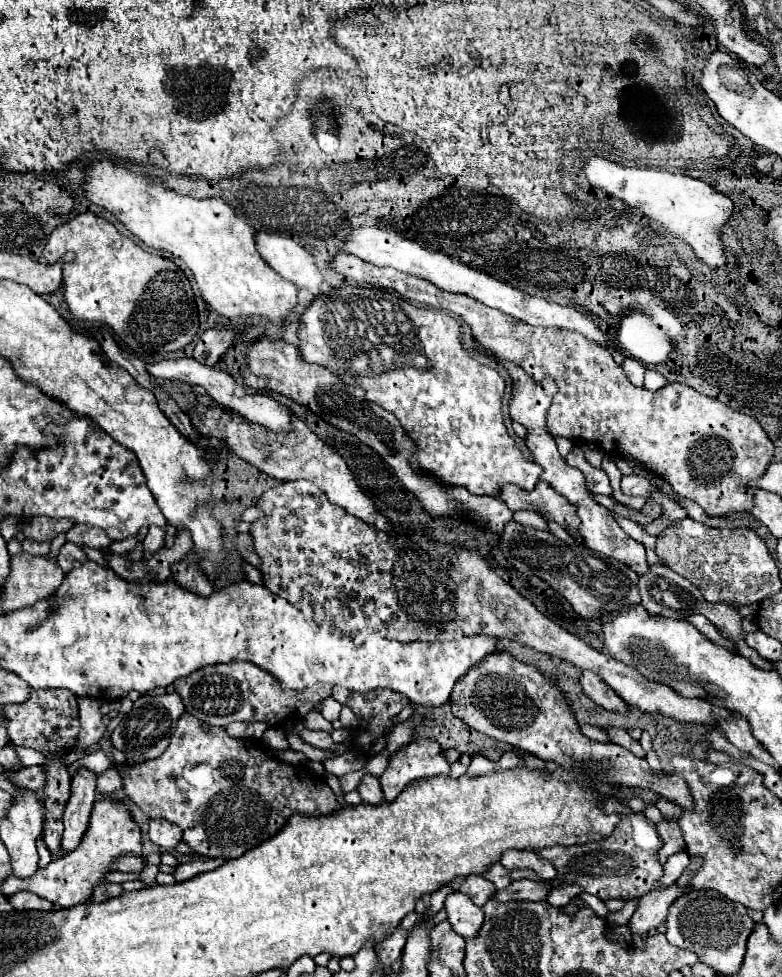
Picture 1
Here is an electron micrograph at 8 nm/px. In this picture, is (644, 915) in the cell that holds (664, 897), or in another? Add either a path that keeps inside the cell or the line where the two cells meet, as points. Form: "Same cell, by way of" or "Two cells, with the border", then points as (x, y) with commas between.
Same cell, by way of (655, 909)

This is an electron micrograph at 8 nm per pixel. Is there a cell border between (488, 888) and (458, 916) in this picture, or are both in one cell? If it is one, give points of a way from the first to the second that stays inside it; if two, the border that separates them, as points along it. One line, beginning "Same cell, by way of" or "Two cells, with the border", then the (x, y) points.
Two cells, with the border (455, 888), (459, 892), (465, 894), (465, 896), (471, 898), (471, 900), (477, 906), (482, 907)

